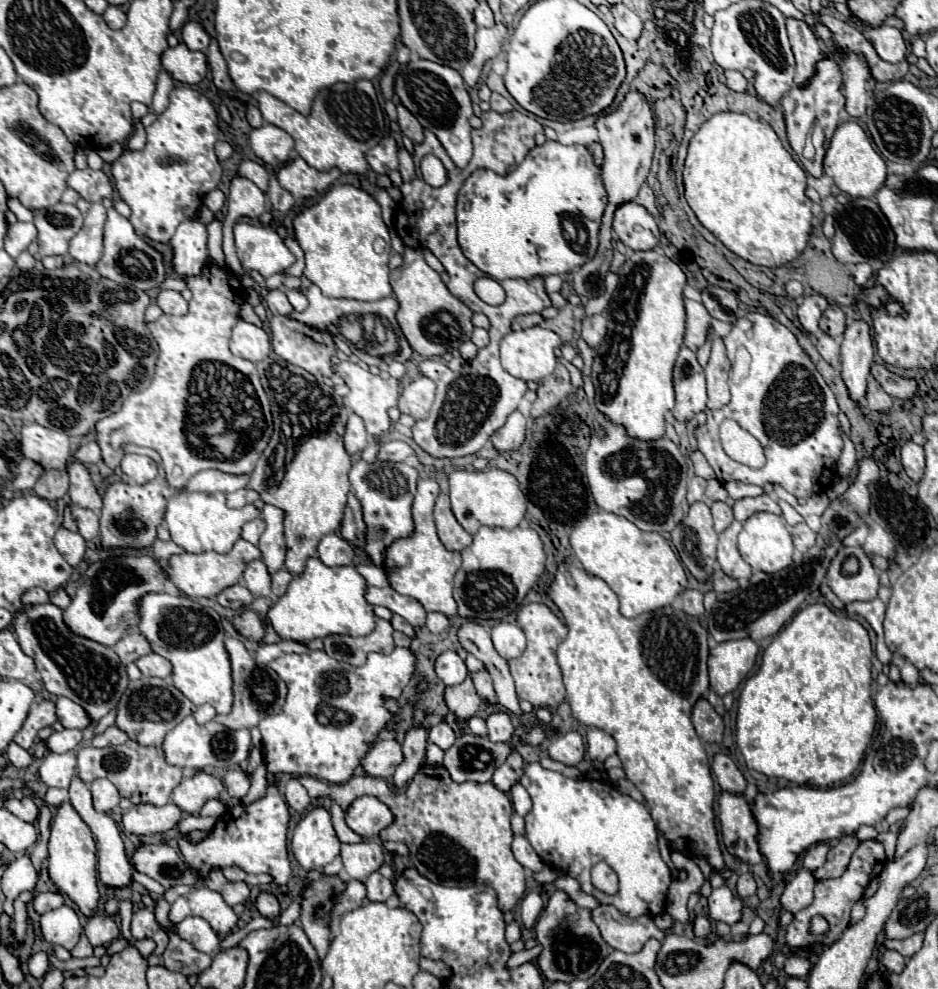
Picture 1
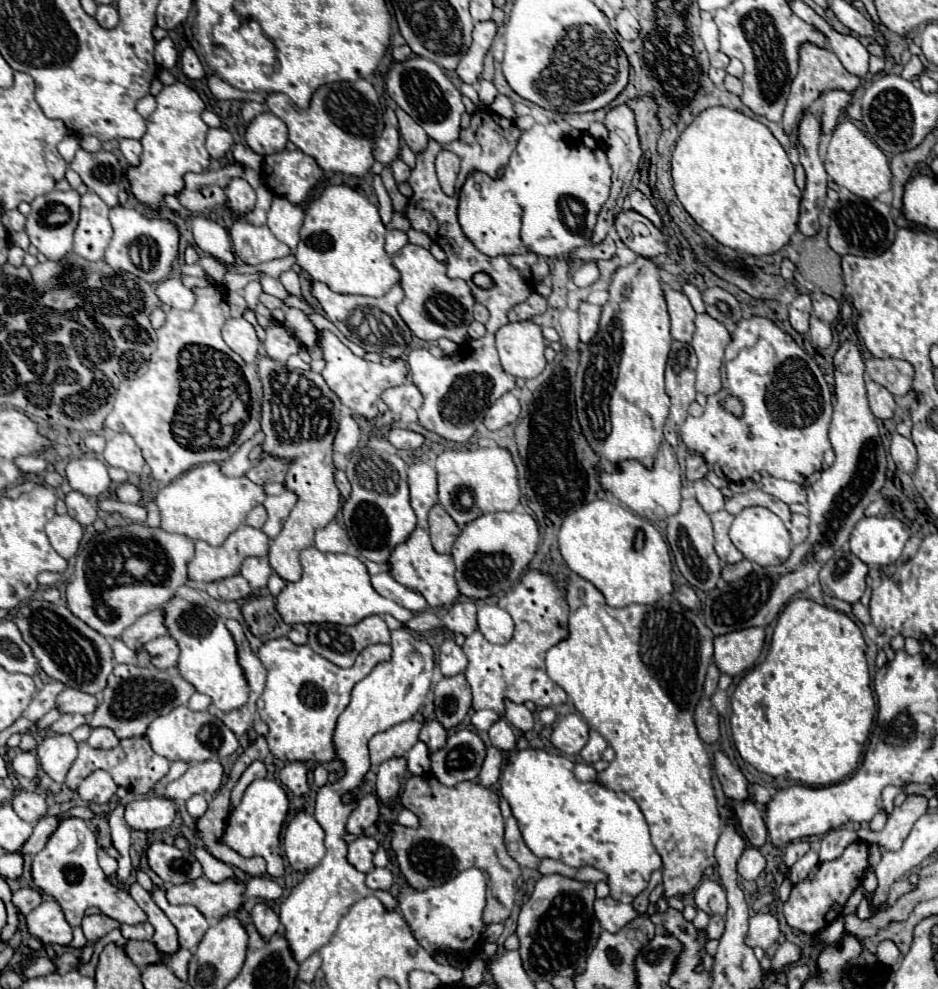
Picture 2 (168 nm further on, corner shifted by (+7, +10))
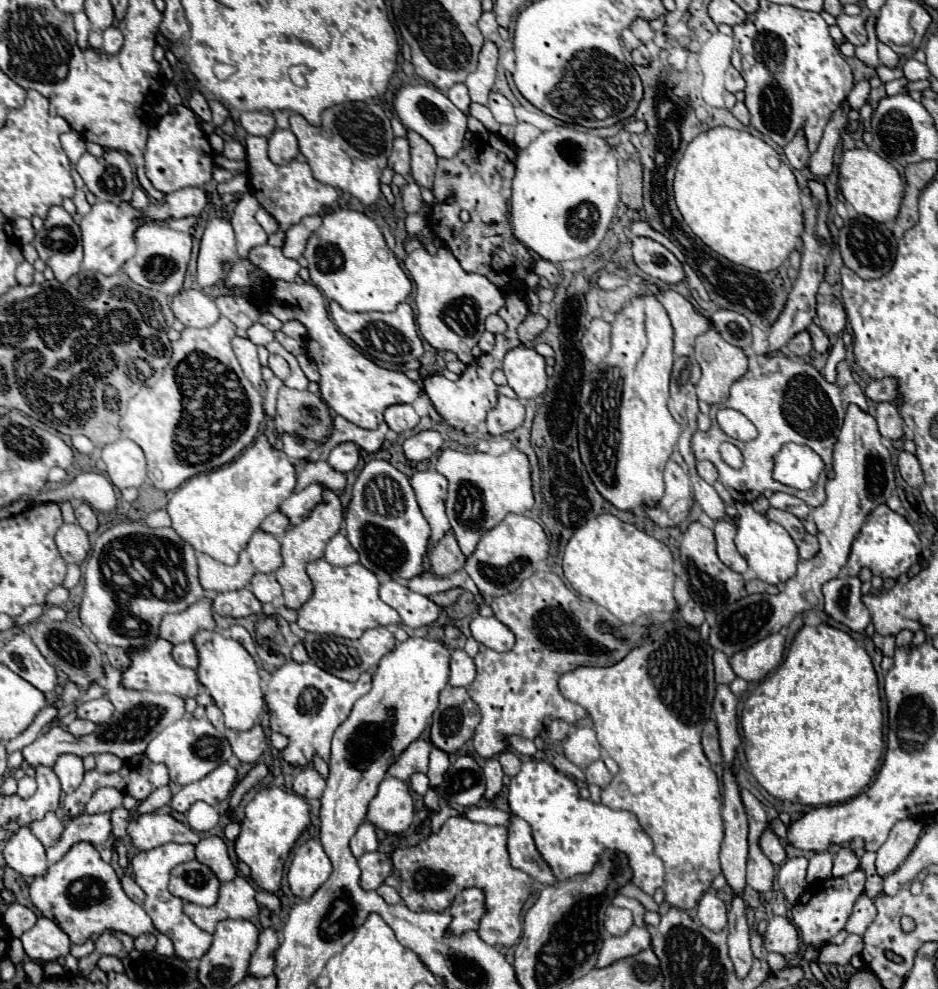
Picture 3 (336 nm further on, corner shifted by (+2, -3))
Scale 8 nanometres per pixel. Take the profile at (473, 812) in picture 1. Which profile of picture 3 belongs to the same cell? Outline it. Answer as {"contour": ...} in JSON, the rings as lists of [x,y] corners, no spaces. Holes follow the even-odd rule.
{"contour":[[[448,818],[440,832],[428,836],[426,840],[422,840],[418,846],[410,846],[410,848],[400,848],[394,850],[392,854],[392,864],[394,868],[400,872],[400,896],[404,900],[404,904],[408,908],[412,908],[414,912],[442,912],[446,910],[454,896],[458,892],[462,892],[464,888],[482,888],[484,890],[484,906],[486,906],[486,914],[482,916],[482,924],[480,924],[480,938],[492,946],[504,946],[510,948],[516,944],[516,940],[522,934],[522,922],[520,922],[520,912],[522,906],[530,894],[530,886],[532,880],[526,872],[520,872],[516,868],[510,866],[508,850],[506,850],[506,838],[508,838],[508,830],[506,826],[488,826],[488,824],[474,824],[466,818]]]}

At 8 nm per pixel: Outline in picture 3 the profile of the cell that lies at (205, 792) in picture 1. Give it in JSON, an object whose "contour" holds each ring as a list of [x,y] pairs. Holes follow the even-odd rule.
{"contour":[[[220,764],[216,770],[212,770],[208,776],[204,776],[198,782],[192,782],[188,786],[182,786],[172,798],[170,808],[176,812],[188,812],[188,808],[202,800],[210,806],[218,806],[222,800],[226,800],[236,784],[238,772],[230,764]]]}

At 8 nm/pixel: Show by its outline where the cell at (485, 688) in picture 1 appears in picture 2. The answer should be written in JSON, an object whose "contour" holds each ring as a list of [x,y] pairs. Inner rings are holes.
{"contour":[[[529,571],[521,581],[499,599],[499,607],[505,609],[515,621],[515,635],[507,645],[493,645],[481,633],[471,633],[463,643],[467,655],[465,677],[473,691],[473,709],[493,709],[503,713],[503,707],[495,707],[505,697],[515,703],[533,701],[537,707],[559,707],[567,701],[567,693],[549,679],[545,671],[545,653],[555,643],[567,637],[569,607],[565,593],[559,591],[551,577],[541,571]]]}

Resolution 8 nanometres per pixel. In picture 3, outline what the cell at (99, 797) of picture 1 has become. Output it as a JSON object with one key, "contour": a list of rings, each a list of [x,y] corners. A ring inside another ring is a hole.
{"contour":[[[98,788],[90,802],[86,804],[88,814],[100,814],[100,812],[112,812],[114,808],[122,806],[122,792],[116,788]]]}

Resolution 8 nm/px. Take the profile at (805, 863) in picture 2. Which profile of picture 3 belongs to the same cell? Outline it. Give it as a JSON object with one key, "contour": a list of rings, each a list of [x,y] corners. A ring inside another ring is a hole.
{"contour":[[[816,852],[812,858],[810,858],[810,864],[808,864],[808,876],[806,880],[812,884],[812,882],[818,882],[818,880],[828,880],[832,876],[832,854],[830,852]]]}

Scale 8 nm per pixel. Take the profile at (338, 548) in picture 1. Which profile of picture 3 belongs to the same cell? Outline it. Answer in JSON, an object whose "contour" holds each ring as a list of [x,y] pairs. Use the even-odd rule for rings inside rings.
{"contour":[[[336,534],[326,546],[324,560],[330,562],[332,566],[350,566],[350,564],[358,562],[358,552],[350,546],[350,542],[344,534]]]}

